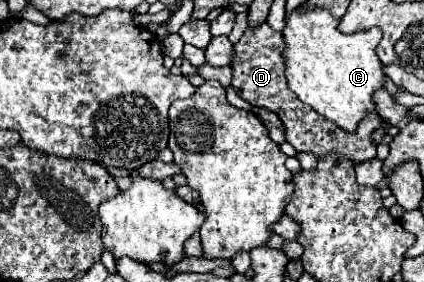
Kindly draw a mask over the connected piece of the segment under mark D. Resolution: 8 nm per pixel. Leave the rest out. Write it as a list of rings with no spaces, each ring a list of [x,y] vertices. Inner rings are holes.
[[[262,24],[254,30],[246,28],[242,38],[234,44],[234,50],[236,58],[232,64],[232,88],[250,104],[276,112],[282,124],[286,126],[286,142],[290,142],[296,148],[296,152],[312,152],[318,158],[324,158],[334,152],[352,160],[354,164],[372,160],[376,156],[376,144],[370,138],[370,134],[382,124],[376,112],[368,114],[360,122],[360,130],[356,134],[348,134],[336,124],[328,122],[318,112],[314,112],[312,108],[308,108],[302,100],[296,100],[296,94],[288,88],[284,80],[284,36],[280,32],[274,32],[268,24]]]

